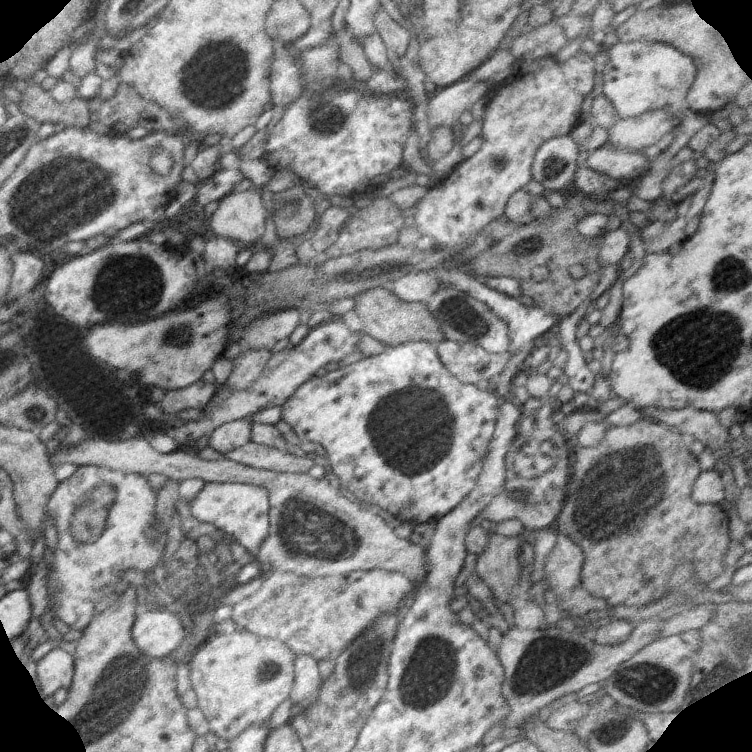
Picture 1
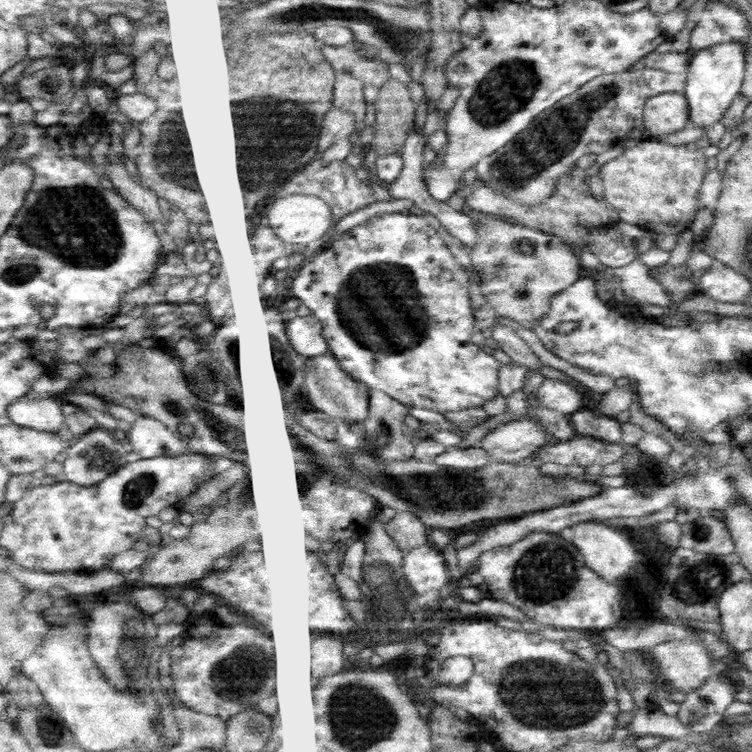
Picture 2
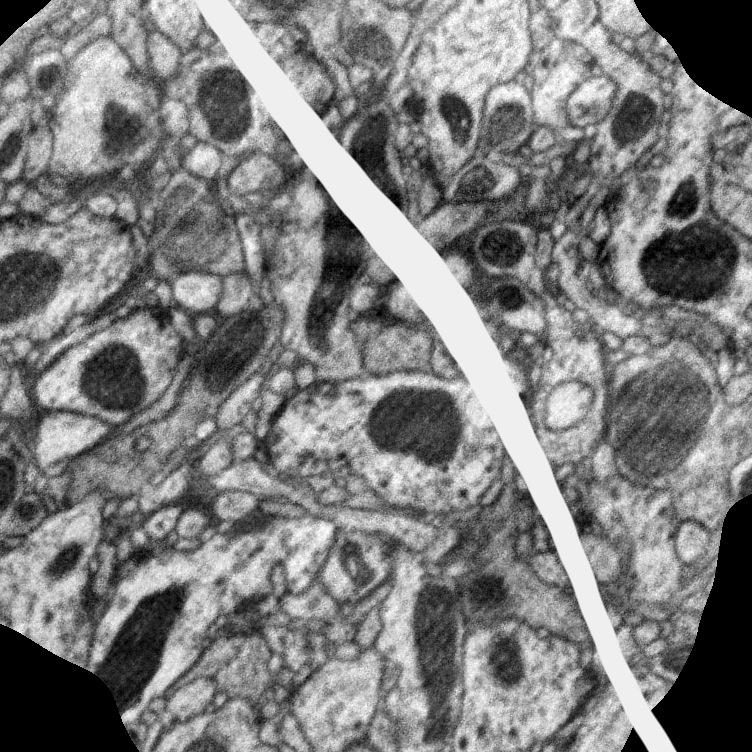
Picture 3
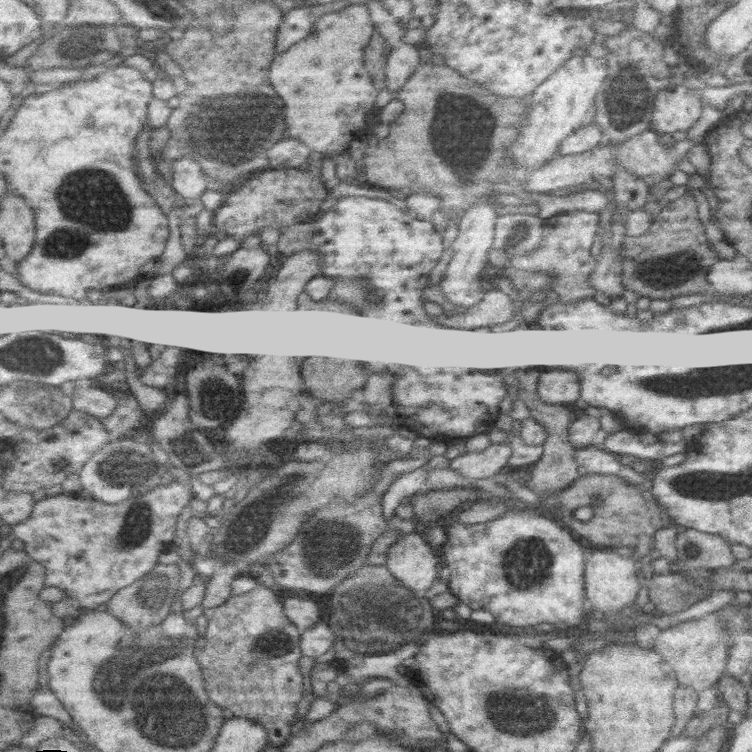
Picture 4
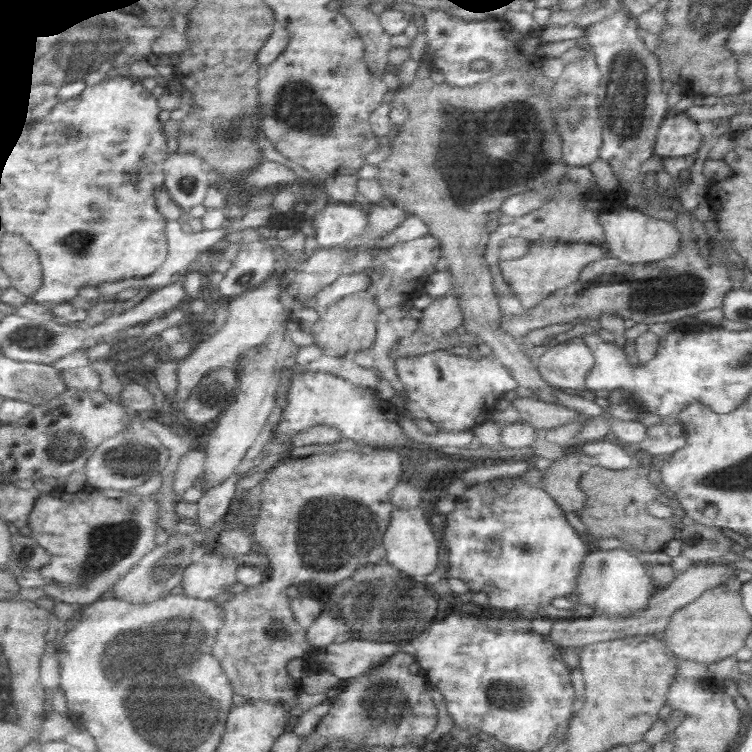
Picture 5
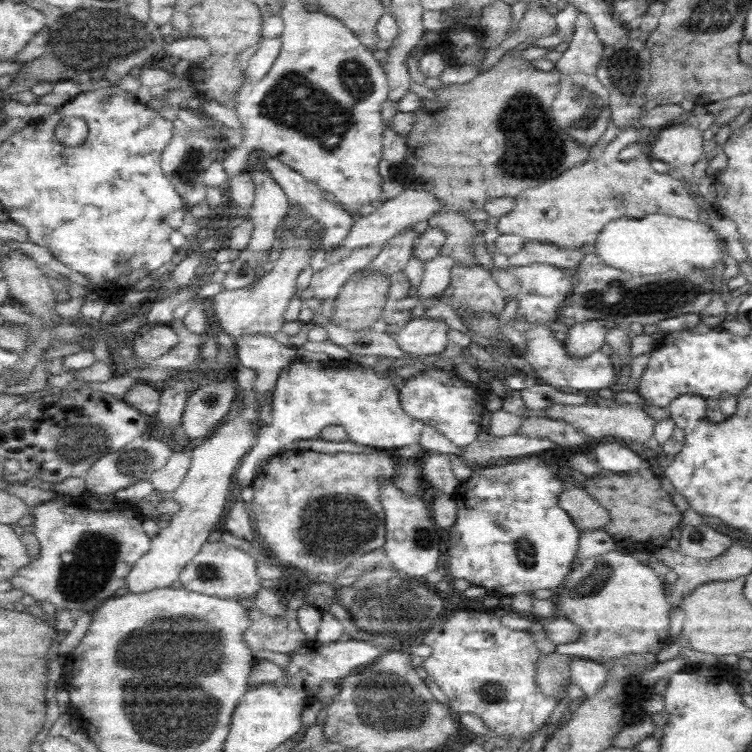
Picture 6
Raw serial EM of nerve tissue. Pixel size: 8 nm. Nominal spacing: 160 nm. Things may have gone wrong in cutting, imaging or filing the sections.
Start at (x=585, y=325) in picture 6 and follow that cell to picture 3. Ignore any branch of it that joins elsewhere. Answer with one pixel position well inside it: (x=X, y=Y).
(x=234, y=505)

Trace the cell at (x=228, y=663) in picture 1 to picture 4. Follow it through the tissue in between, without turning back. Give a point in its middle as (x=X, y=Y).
(x=644, y=154)

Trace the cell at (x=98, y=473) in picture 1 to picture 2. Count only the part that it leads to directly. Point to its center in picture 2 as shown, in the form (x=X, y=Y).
(x=693, y=377)

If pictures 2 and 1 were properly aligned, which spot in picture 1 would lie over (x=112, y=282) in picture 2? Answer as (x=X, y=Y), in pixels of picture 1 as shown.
(x=639, y=324)

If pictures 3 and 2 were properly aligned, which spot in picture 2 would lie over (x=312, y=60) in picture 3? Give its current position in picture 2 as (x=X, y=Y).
(x=181, y=642)

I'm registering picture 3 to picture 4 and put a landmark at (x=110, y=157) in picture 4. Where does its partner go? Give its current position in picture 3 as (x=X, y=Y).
(x=715, y=307)

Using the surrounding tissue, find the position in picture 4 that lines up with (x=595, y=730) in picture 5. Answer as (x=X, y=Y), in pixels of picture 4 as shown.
(x=595, y=745)

